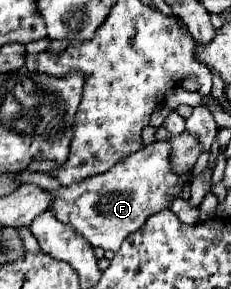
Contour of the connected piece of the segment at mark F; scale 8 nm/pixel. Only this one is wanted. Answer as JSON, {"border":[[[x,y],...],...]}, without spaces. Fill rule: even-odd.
{"border":[[[157,141],[153,145],[145,145],[143,151],[119,161],[109,171],[81,183],[61,185],[55,177],[33,171],[19,173],[17,179],[21,185],[35,183],[45,191],[51,191],[55,195],[55,207],[51,207],[51,211],[57,213],[61,223],[69,223],[75,231],[83,233],[93,247],[119,251],[121,243],[139,231],[151,215],[169,209],[171,203],[181,197],[183,187],[191,183],[191,171],[177,173],[171,167],[171,143]]]}

